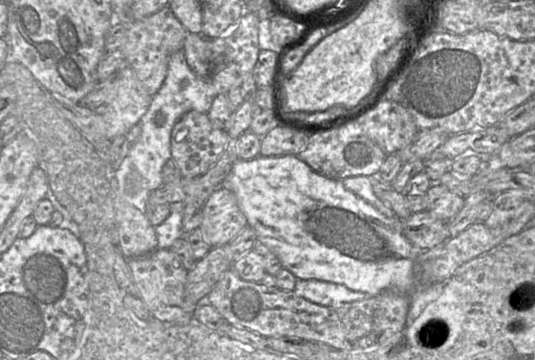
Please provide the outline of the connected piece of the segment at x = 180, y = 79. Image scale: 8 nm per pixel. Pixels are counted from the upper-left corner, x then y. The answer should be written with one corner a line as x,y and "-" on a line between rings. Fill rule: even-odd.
182,50
172,53
168,61
166,78
158,92
152,96
150,106
140,120
141,134
139,138
130,145
126,135
111,139
107,152
101,155
103,160
117,171
123,159
128,156
134,169
145,180
149,191
158,189
164,184
162,180
163,166
172,159
171,133
174,125
189,111
207,113
216,95
218,93
209,79
198,78
193,73

